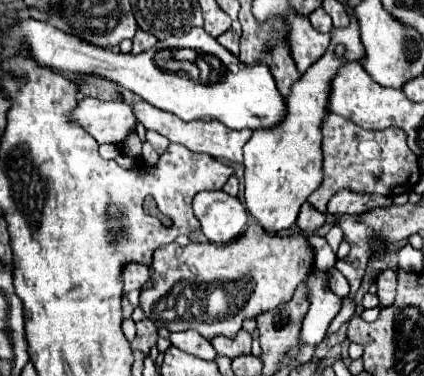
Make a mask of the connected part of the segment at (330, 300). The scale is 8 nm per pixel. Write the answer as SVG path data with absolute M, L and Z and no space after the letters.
M315 270L309 276L309 300L311 300L311 306L303 320L301 344L287 352L287 358L291 358L291 360L297 356L301 346L305 346L305 344L317 346L325 338L325 332L327 332L331 320L341 310L341 298L331 292L329 282L325 280L325 274L321 274L321 270Z

